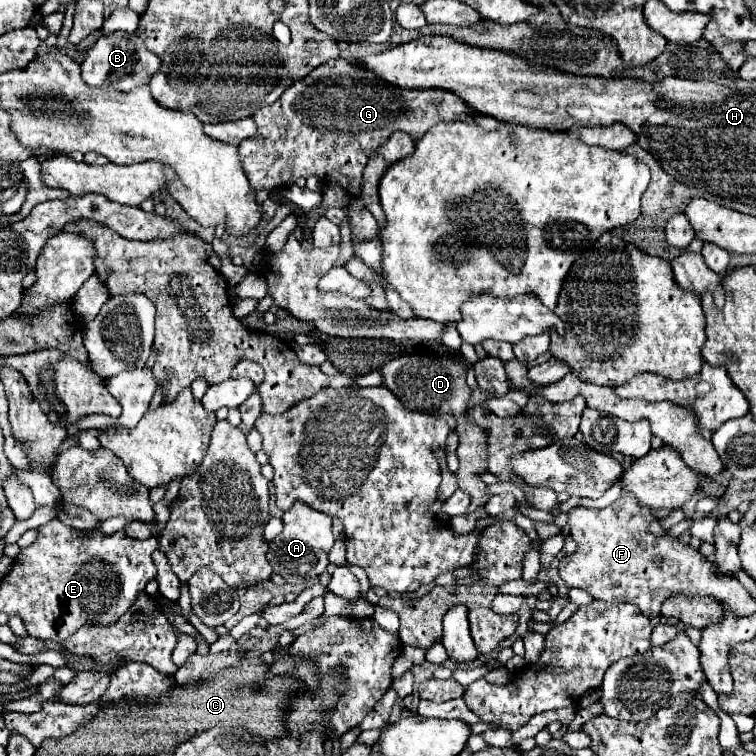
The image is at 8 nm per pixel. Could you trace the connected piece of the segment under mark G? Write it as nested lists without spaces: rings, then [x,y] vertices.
[[[335,58],[321,68],[313,70],[305,80],[299,80],[293,84],[293,88],[287,88],[281,94],[281,100],[277,104],[265,106],[255,112],[253,120],[257,124],[257,134],[251,138],[245,138],[239,148],[239,160],[245,176],[249,178],[249,184],[255,192],[259,190],[277,190],[281,186],[293,184],[297,178],[309,178],[317,176],[321,184],[341,184],[351,196],[361,194],[361,174],[367,164],[369,152],[377,146],[381,146],[395,130],[411,132],[415,140],[419,140],[433,124],[441,120],[457,120],[461,114],[471,114],[463,100],[441,88],[427,88],[427,90],[407,90],[407,88],[395,88],[385,84],[383,80],[377,80],[375,76],[369,76],[369,72],[357,68],[357,60],[345,60]]]

